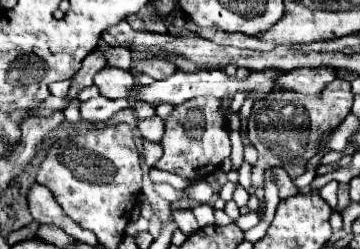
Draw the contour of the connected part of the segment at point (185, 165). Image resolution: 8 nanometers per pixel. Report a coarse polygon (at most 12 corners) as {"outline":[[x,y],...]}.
{"outline":[[220,100],[165,120],[155,168],[205,180],[231,154]]}

